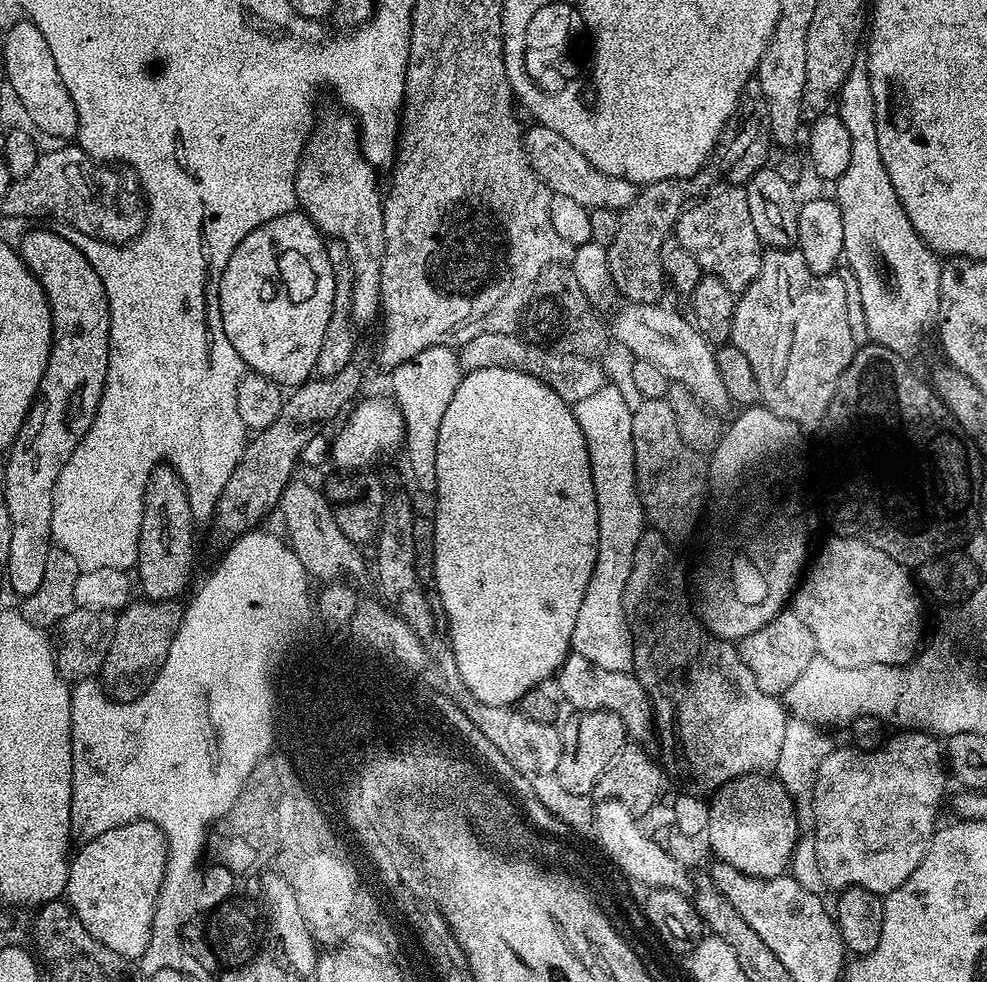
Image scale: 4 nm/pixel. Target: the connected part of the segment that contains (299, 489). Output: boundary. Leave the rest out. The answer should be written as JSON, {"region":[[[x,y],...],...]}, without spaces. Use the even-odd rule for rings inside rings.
{"region":[[[289,483],[284,493],[280,496],[278,512],[284,515],[284,528],[288,531],[286,535],[287,543],[290,545],[292,552],[298,554],[298,562],[302,562],[302,566],[309,574],[309,577],[316,576],[320,582],[336,582],[341,578],[352,578],[348,576],[360,576],[364,572],[364,560],[360,557],[361,549],[350,538],[346,538],[346,534],[342,534],[342,530],[338,530],[338,522],[332,513],[333,505],[330,503],[327,495],[323,491],[320,492],[316,488],[311,488],[308,484]]]}

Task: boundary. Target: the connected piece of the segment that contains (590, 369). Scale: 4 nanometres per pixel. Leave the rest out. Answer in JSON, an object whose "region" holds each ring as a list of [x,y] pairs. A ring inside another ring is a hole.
{"region":[[[483,332],[470,338],[465,344],[459,345],[458,359],[461,369],[469,372],[487,368],[505,368],[530,374],[538,378],[538,382],[550,386],[550,390],[554,390],[558,398],[573,406],[582,402],[582,398],[590,398],[594,390],[598,390],[606,383],[606,376],[596,360],[582,358],[578,354],[554,352],[551,348],[531,343],[523,335],[511,332]]]}

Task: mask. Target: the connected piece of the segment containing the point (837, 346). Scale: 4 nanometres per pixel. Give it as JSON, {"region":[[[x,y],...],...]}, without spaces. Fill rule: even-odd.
{"region":[[[773,248],[765,251],[760,257],[760,272],[754,278],[752,285],[739,293],[732,318],[730,342],[734,346],[738,346],[738,350],[742,350],[742,354],[746,354],[750,366],[754,366],[754,378],[758,378],[758,390],[760,391],[759,403],[763,407],[786,418],[801,430],[819,429],[822,418],[826,414],[826,406],[830,406],[830,398],[834,398],[834,390],[838,386],[840,375],[846,370],[846,366],[850,366],[858,347],[854,342],[853,335],[850,334],[849,311],[846,310],[846,286],[835,274],[819,276],[810,270],[806,259],[796,248]]]}

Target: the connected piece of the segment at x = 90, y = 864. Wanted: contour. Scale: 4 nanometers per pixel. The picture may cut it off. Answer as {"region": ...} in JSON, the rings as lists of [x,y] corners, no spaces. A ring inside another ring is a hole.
{"region":[[[135,820],[126,826],[106,830],[106,834],[98,834],[98,838],[85,840],[79,847],[68,865],[66,902],[82,926],[86,926],[86,930],[98,938],[102,946],[110,946],[114,954],[122,954],[130,961],[139,961],[150,942],[150,926],[154,922],[154,910],[166,870],[168,847],[162,830],[149,820]]]}

